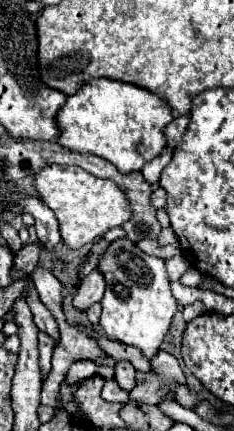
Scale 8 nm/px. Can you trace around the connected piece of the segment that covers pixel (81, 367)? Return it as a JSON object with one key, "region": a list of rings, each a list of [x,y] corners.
{"region":[[[78,360],[76,364],[70,366],[66,380],[68,380],[68,384],[76,384],[76,382],[86,380],[92,374],[96,374],[96,370],[98,370],[98,364],[94,360]]]}

